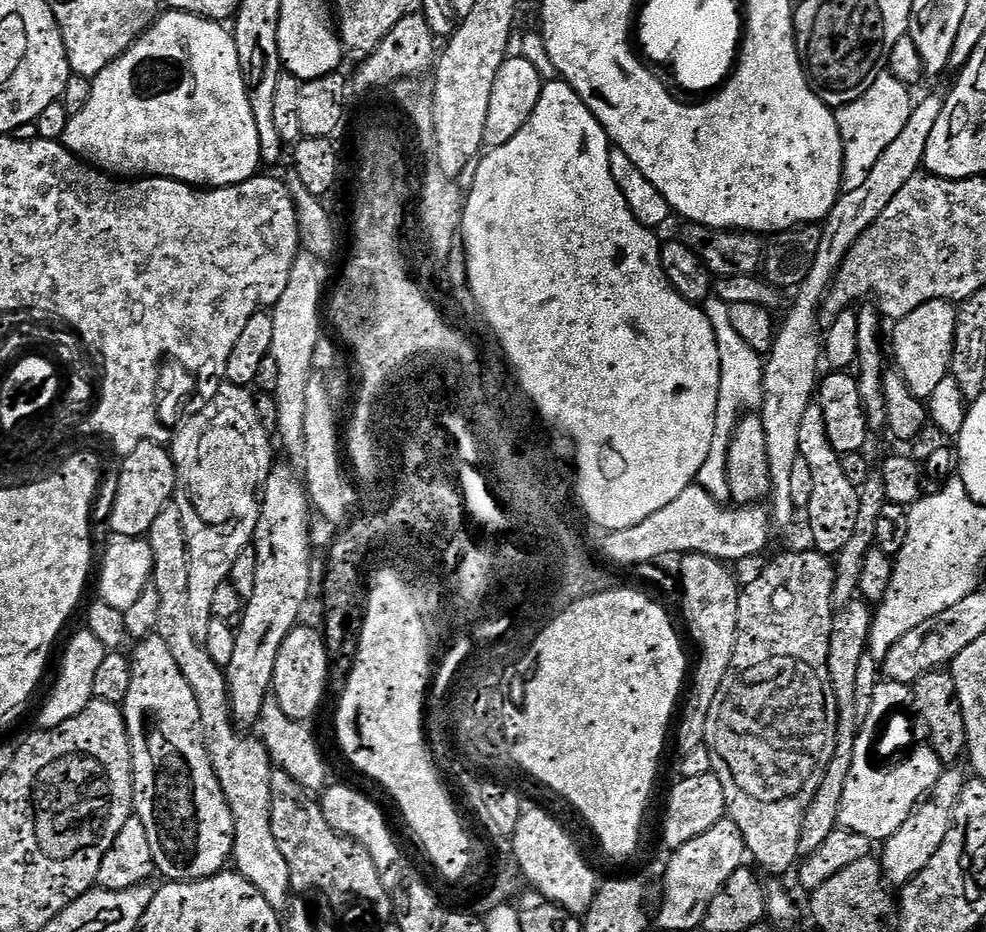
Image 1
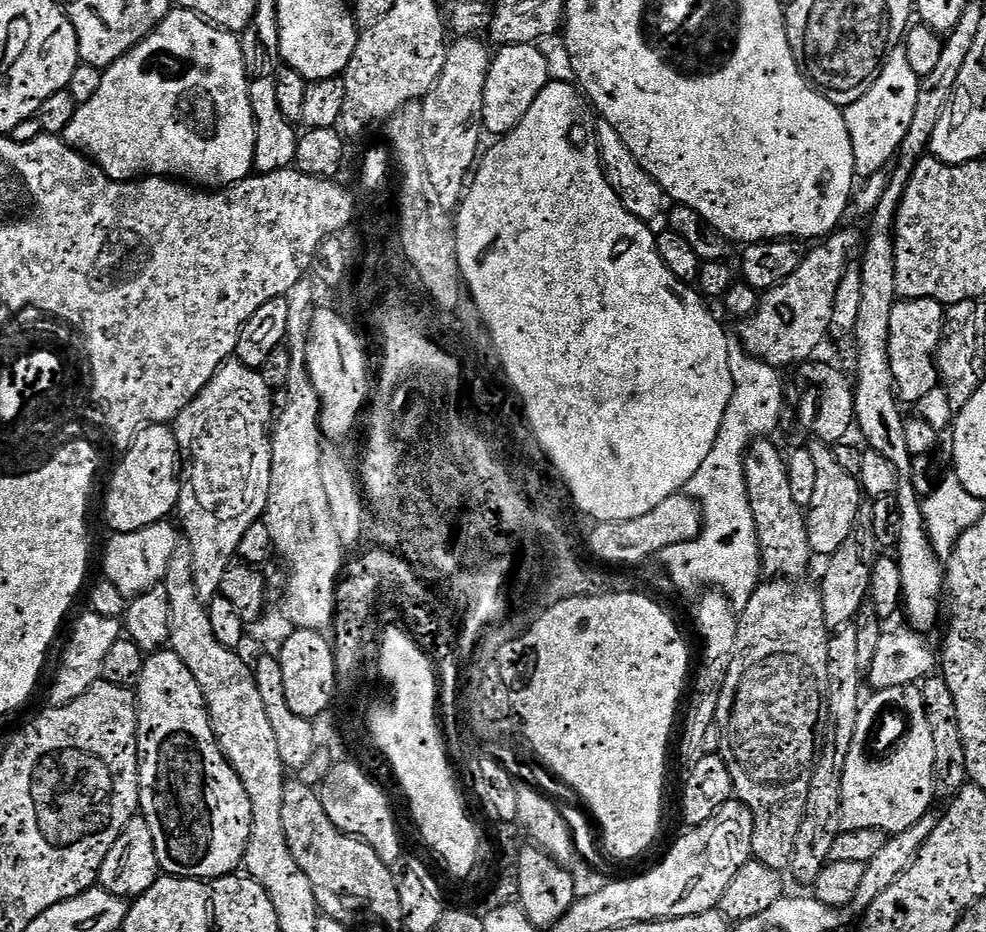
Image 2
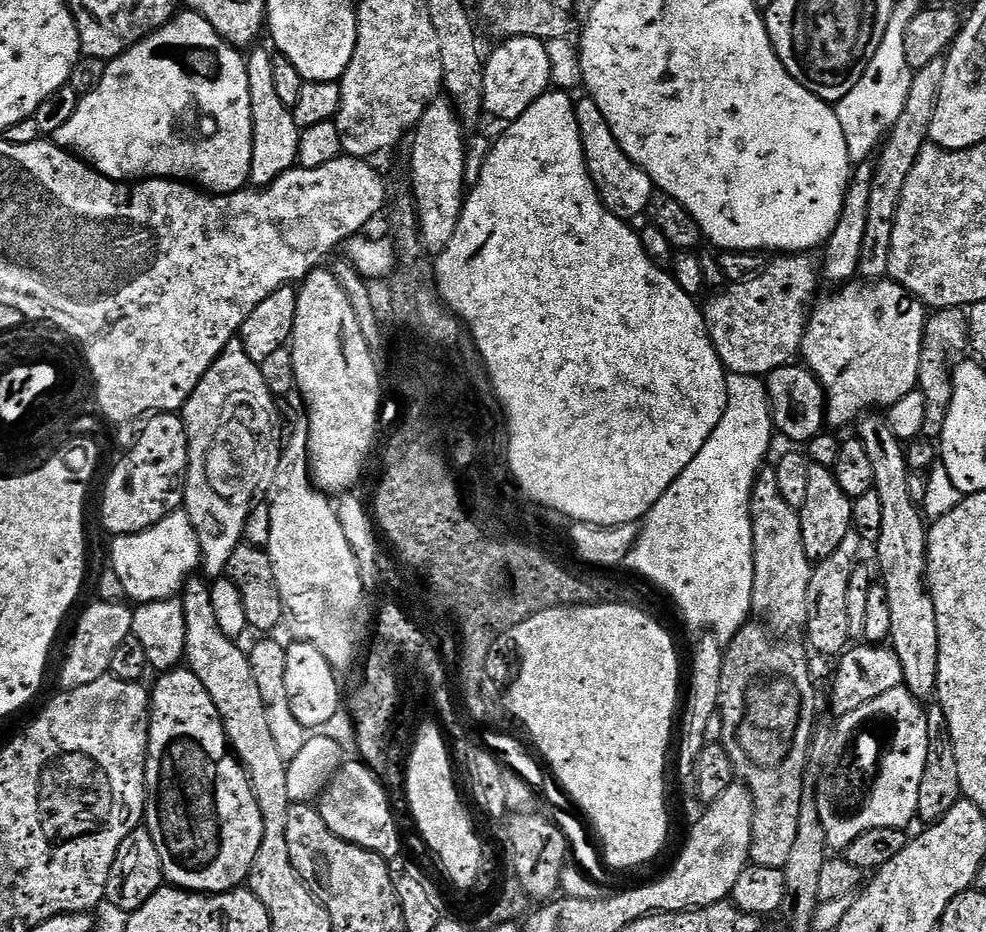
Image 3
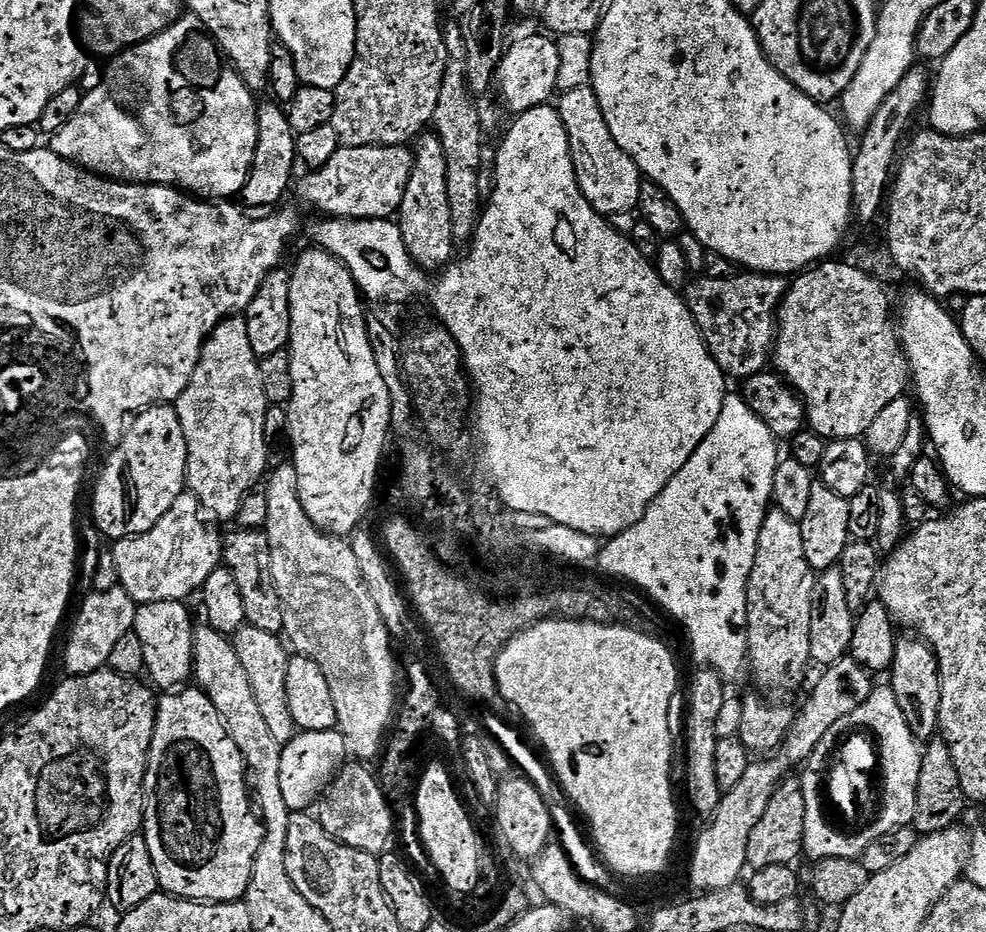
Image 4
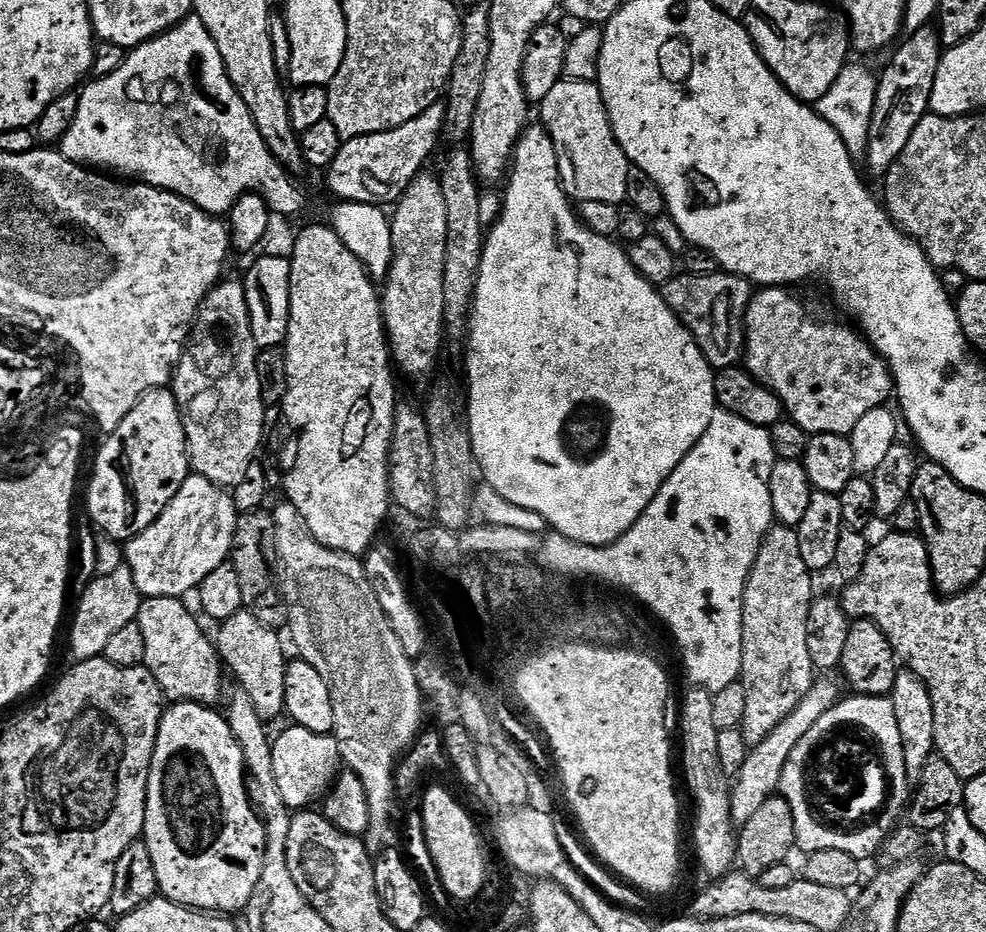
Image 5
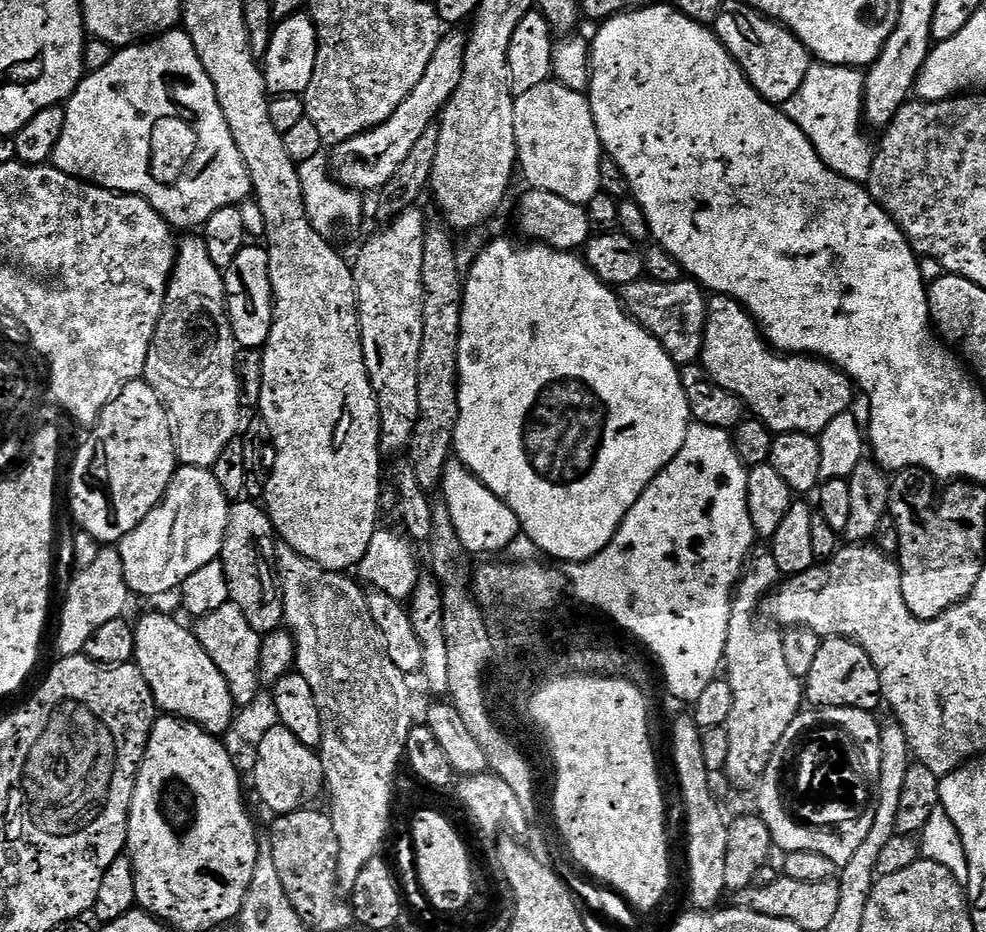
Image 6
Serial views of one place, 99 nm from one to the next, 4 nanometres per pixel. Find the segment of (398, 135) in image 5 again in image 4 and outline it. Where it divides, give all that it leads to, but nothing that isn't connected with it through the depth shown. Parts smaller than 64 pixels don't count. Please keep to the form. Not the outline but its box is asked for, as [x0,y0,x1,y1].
[300,144,414,220]

